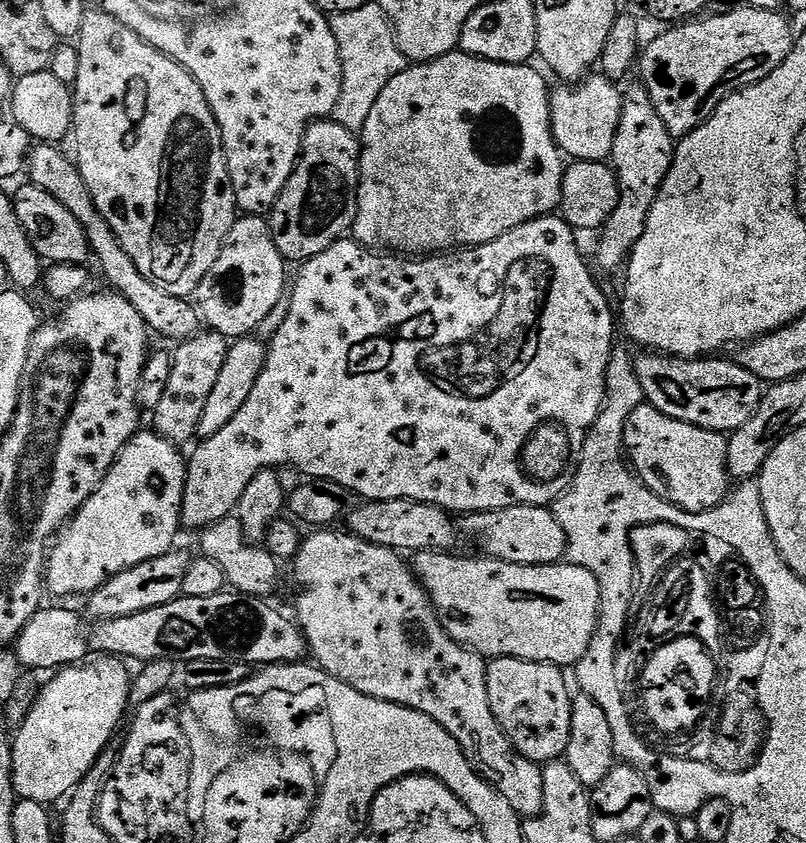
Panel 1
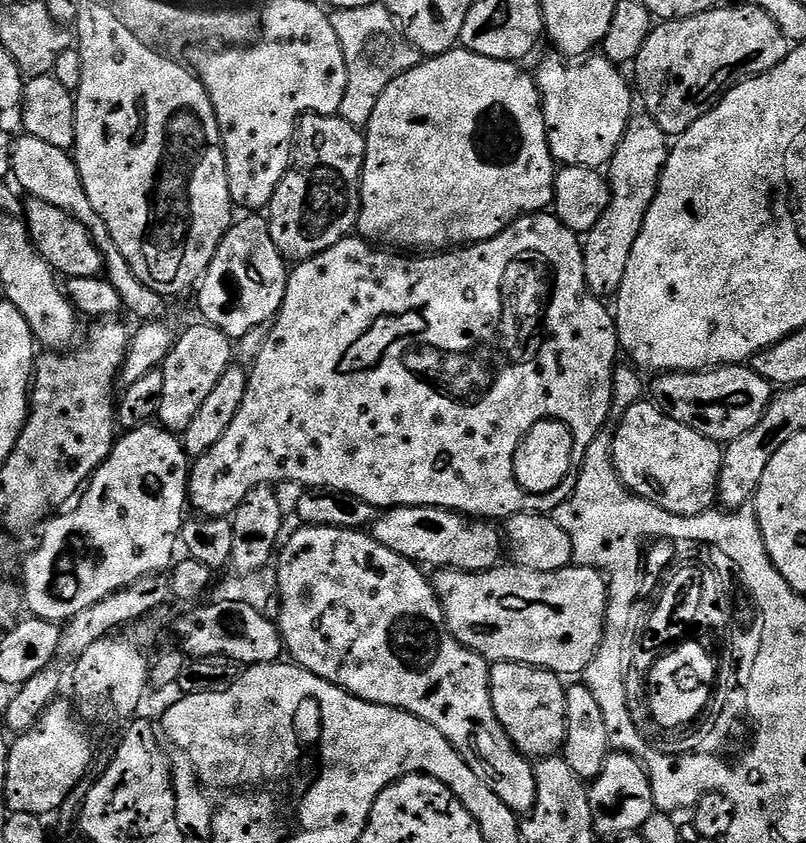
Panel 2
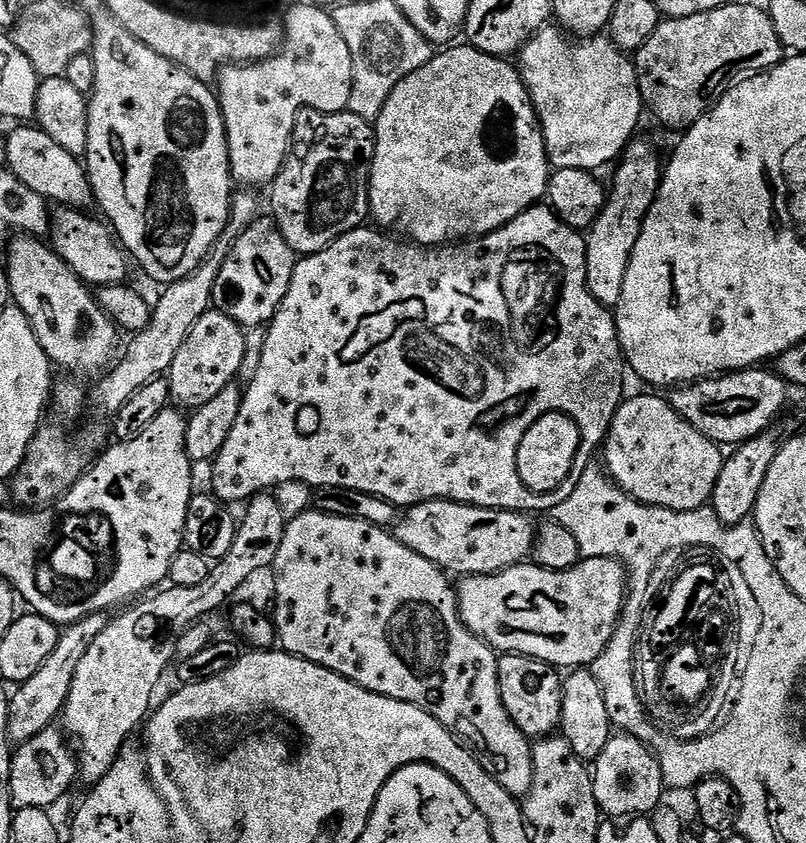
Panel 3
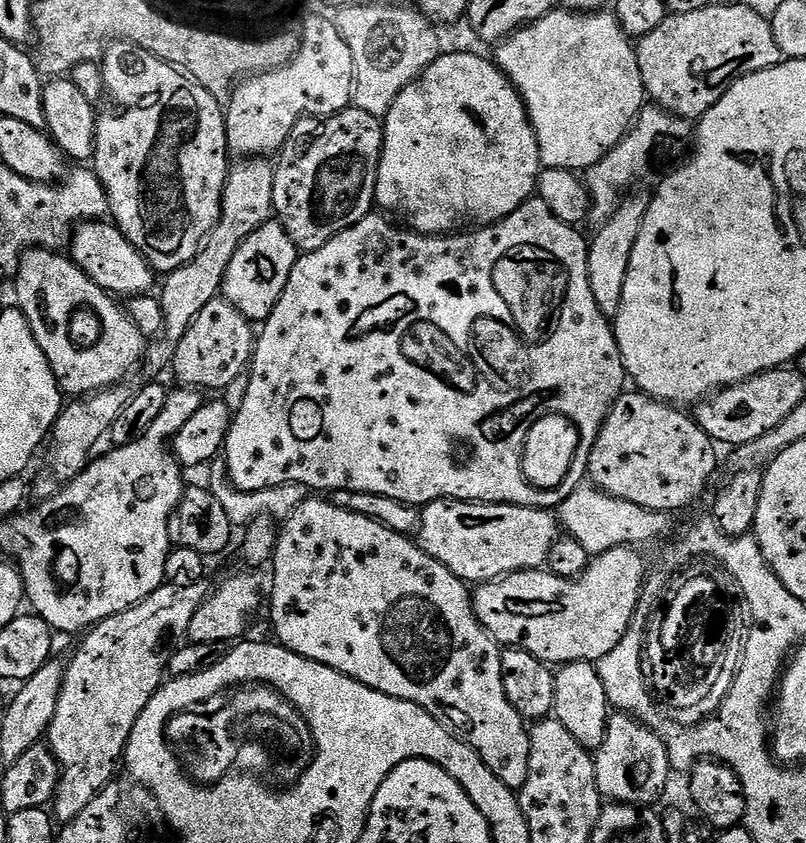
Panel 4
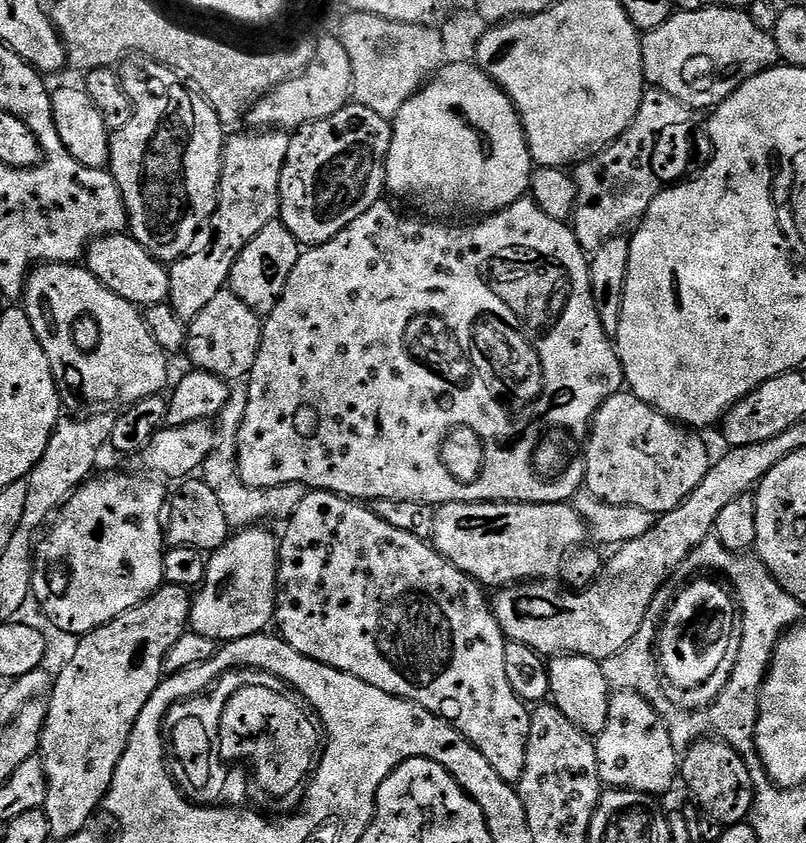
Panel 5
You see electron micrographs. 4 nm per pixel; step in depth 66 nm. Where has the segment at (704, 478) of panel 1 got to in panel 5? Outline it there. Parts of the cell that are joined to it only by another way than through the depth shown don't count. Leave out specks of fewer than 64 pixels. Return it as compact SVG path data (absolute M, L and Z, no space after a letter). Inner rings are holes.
M616 392L596 411L588 439L583 445L584 484L587 491L607 504L634 506L653 514L663 514L674 510L706 478L712 467L713 457L708 457L708 444L699 431L677 424L669 416L663 416L656 408L651 408L633 392Z

